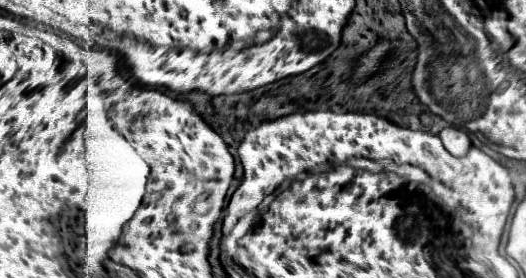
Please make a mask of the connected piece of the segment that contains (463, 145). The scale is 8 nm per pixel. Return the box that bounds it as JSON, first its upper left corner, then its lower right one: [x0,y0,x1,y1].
[439,126,471,156]

